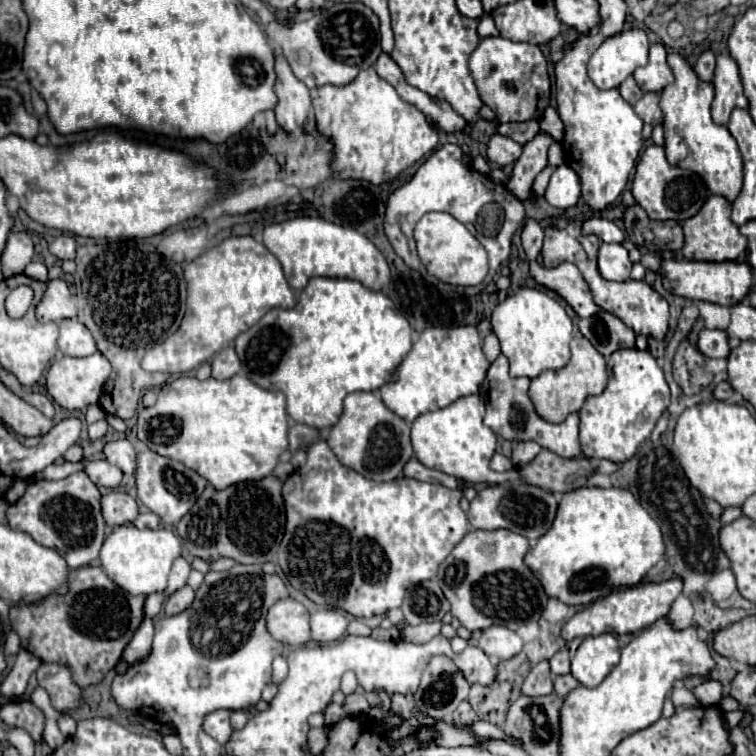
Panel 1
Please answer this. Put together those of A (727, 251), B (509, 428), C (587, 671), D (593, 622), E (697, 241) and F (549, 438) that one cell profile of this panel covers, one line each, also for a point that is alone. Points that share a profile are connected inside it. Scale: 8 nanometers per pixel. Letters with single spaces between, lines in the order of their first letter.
A E
B F
C
D

